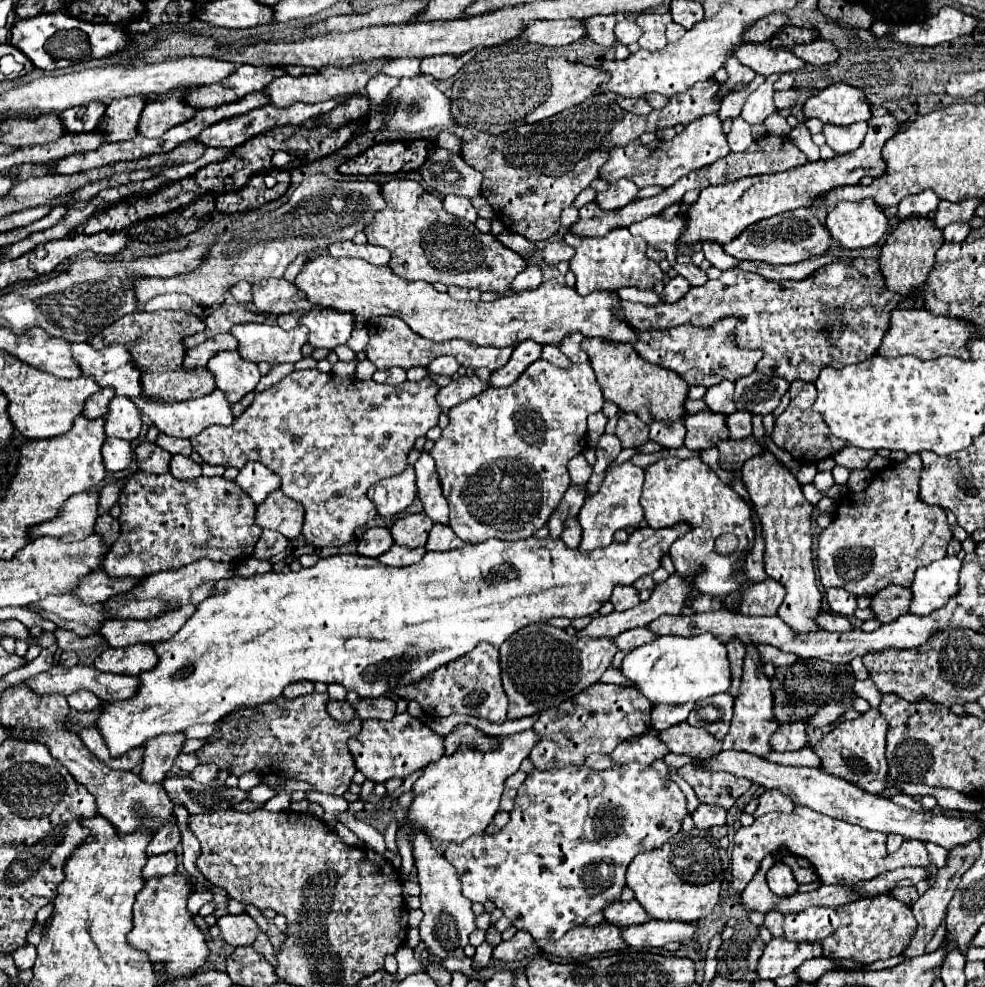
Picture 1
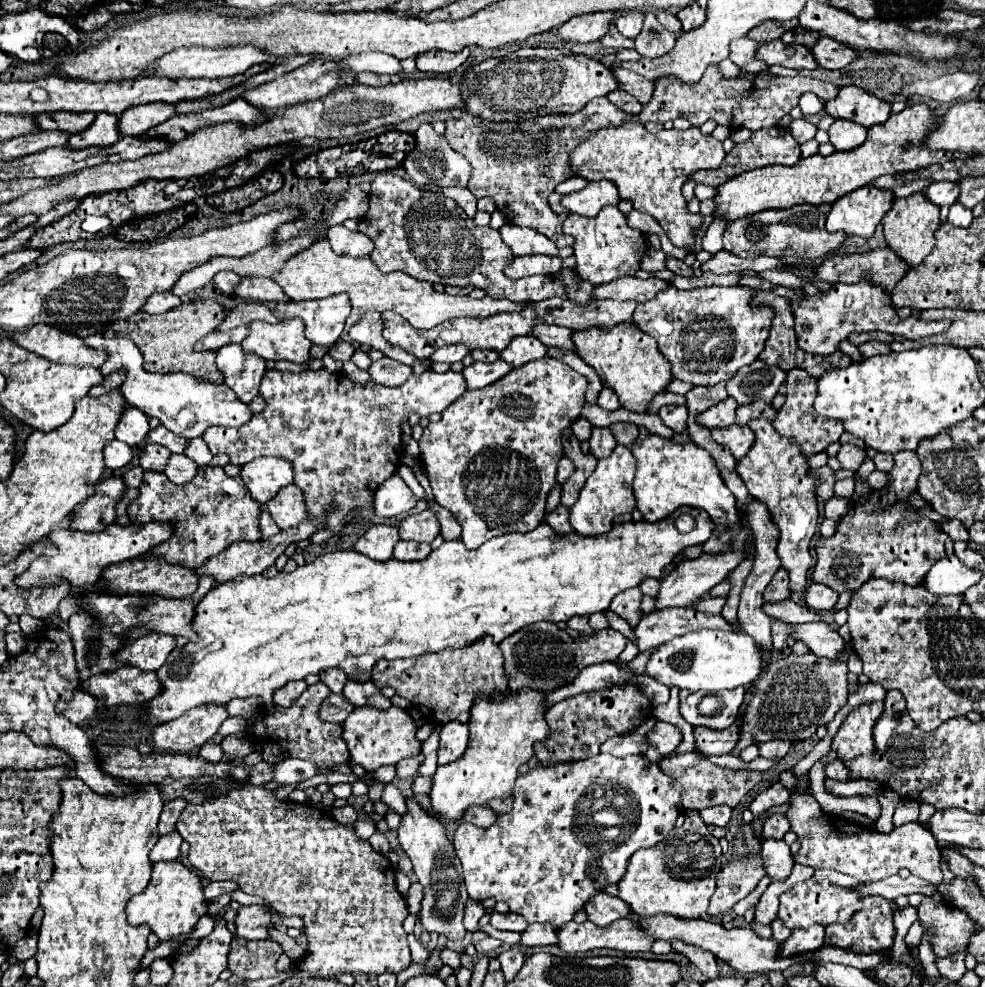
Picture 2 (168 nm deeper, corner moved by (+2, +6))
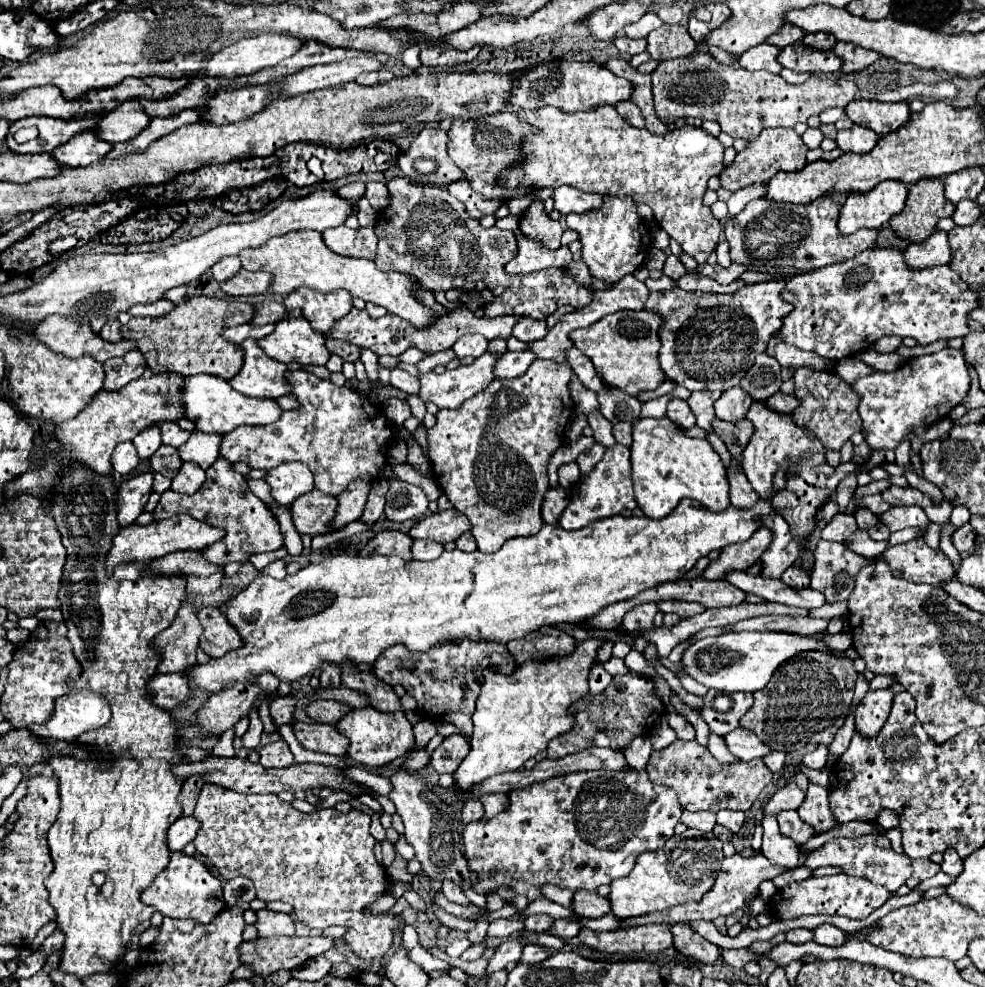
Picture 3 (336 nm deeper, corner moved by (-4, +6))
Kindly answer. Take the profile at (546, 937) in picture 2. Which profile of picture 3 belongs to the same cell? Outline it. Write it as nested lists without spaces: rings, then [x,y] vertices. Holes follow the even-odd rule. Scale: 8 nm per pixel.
[[[557,919],[551,925],[549,933],[555,935],[555,937],[561,937],[561,939],[571,939],[579,933],[579,929],[581,929],[581,925],[575,919]]]

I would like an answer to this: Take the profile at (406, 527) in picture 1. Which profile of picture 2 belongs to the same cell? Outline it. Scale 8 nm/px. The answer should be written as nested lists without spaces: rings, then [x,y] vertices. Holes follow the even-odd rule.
[[[425,509],[417,515],[409,515],[399,525],[399,537],[403,541],[425,541],[431,543],[441,531],[437,515],[431,509]]]

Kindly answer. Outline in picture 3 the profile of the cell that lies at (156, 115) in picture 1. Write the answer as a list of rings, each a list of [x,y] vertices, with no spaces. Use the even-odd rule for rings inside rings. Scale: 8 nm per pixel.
[[[137,99],[123,101],[117,109],[105,115],[97,125],[97,135],[109,143],[119,143],[133,139],[139,131],[145,131],[151,117],[143,111],[143,105]]]

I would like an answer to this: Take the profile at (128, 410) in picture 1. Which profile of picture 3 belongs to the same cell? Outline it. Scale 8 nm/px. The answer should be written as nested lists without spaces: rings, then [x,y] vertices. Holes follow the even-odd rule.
[[[147,427],[143,429],[139,435],[135,435],[133,445],[139,453],[141,459],[149,459],[161,445],[161,435],[159,435],[159,427]]]

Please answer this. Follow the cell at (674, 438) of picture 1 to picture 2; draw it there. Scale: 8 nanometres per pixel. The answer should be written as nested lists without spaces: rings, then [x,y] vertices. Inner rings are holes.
[[[667,405],[661,407],[659,417],[663,419],[663,423],[667,427],[671,427],[675,433],[683,433],[687,429],[687,407],[679,407],[679,405]]]

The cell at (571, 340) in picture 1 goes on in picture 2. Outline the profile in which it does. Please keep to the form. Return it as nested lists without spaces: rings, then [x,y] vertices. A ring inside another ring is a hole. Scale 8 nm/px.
[[[539,323],[531,329],[531,335],[535,335],[543,345],[547,347],[561,347],[561,349],[573,349],[573,341],[571,341],[571,333],[565,327],[557,327],[557,325],[547,325],[547,323]]]

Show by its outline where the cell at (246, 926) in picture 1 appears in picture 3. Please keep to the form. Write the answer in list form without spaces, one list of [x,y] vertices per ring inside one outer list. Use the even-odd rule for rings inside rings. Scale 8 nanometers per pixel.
[[[269,909],[257,911],[255,929],[259,937],[275,937],[275,935],[295,935],[293,917],[287,913],[277,913]]]

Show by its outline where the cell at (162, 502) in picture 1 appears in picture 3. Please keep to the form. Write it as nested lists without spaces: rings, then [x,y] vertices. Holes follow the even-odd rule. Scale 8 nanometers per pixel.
[[[219,457],[207,469],[207,479],[199,491],[191,495],[183,495],[171,489],[163,491],[153,511],[153,519],[167,519],[179,513],[187,513],[203,523],[211,523],[213,527],[219,527],[225,531],[225,537],[219,539],[219,543],[213,543],[211,547],[205,547],[201,551],[209,563],[215,563],[219,567],[225,567],[227,563],[233,563],[233,561],[245,563],[253,553],[277,551],[283,545],[283,535],[279,531],[279,523],[273,511],[249,489],[247,479],[241,473],[235,473],[231,469],[231,463],[223,457]]]

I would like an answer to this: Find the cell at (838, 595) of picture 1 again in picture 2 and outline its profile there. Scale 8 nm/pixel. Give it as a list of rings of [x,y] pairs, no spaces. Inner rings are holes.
[[[811,583],[803,593],[803,603],[813,611],[829,611],[837,603],[837,597],[839,595],[835,591],[829,591],[829,587]]]

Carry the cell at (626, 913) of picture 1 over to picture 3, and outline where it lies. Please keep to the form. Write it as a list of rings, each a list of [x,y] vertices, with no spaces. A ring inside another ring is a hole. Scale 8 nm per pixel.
[[[579,891],[579,895],[573,895],[573,911],[581,917],[599,919],[599,917],[611,913],[611,903],[607,897],[601,897],[597,893]]]

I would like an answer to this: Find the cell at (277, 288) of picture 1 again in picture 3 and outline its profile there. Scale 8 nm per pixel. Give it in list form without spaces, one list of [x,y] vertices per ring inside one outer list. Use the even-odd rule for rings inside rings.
[[[241,269],[233,279],[221,283],[221,289],[227,293],[227,295],[235,295],[235,297],[241,297],[241,295],[263,295],[271,289],[271,279],[273,275],[271,273],[263,273],[263,271],[247,271],[247,269]]]

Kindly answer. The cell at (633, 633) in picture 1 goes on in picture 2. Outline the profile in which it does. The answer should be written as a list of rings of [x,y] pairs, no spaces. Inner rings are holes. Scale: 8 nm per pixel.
[[[667,607],[667,609],[657,609],[649,615],[643,615],[641,623],[633,631],[637,635],[635,643],[639,651],[647,651],[671,641],[673,637],[681,637],[697,629],[731,631],[733,625],[725,621],[721,615],[699,613],[693,607],[683,607],[683,609]]]

